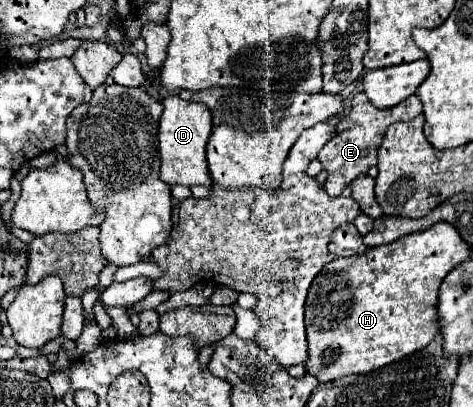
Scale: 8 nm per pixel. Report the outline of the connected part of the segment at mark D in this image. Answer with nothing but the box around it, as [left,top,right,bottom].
[159,96,211,186]

